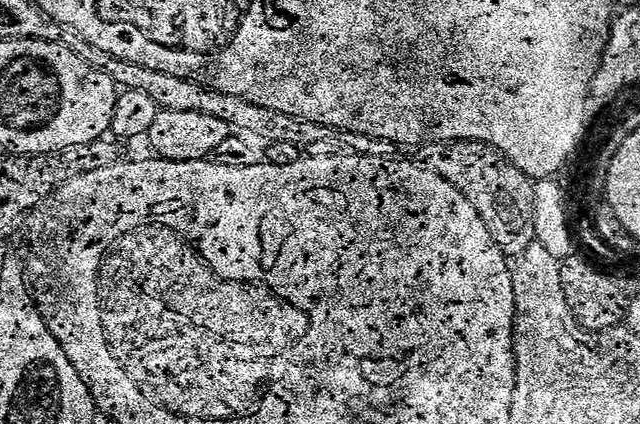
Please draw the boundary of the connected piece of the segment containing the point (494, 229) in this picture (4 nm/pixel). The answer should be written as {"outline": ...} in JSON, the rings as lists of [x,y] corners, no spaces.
{"outline":[[[454,140],[446,144],[426,144],[415,153],[415,163],[422,165],[426,170],[446,178],[478,210],[482,222],[486,222],[486,230],[494,238],[494,242],[500,247],[505,256],[515,258],[524,251],[531,249],[536,241],[536,185],[518,166],[514,166],[503,156],[497,148],[489,144],[479,144],[477,140]]]}

